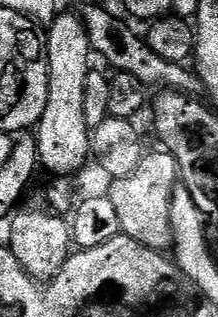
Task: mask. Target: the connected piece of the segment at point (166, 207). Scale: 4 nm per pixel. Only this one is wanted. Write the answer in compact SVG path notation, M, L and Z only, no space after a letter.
M145 153L143 160L126 176L115 179L106 190L106 197L114 200L118 224L123 237L132 238L151 250L167 251L172 241L172 193L178 189L178 167L174 155Z

